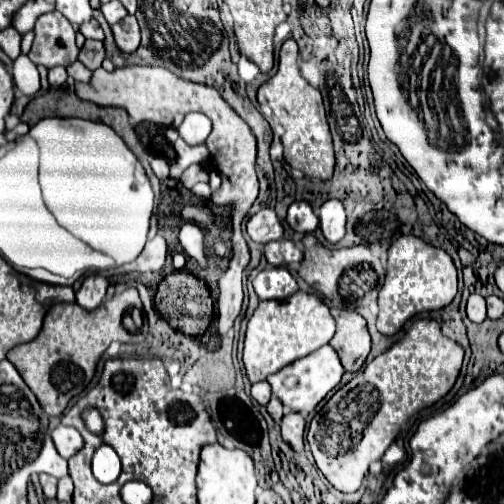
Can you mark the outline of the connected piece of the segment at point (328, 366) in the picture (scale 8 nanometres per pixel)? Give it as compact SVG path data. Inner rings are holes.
M324 345L318 351L298 359L296 363L290 363L288 367L280 369L278 373L270 375L266 381L272 385L272 393L290 409L302 415L308 415L342 379L344 367L340 363L340 357L332 345Z

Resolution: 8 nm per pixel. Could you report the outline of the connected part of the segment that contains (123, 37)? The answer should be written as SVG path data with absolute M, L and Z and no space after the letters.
M128 15L120 23L112 25L112 33L114 33L114 41L116 41L116 45L122 53L132 53L132 51L138 49L138 45L140 45L140 27L138 27L136 17Z

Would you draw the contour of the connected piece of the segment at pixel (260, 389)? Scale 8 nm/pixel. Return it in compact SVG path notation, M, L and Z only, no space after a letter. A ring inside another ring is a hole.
M266 381L254 383L254 385L252 385L252 397L254 397L260 405L266 405L268 399L270 399L270 385L268 385Z

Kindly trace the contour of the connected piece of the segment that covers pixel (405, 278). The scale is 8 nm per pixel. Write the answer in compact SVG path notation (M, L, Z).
M414 235L400 237L388 249L388 269L386 281L378 295L380 313L376 327L382 335L394 335L412 315L422 311L438 311L452 303L456 291L456 267L444 249L434 247Z

